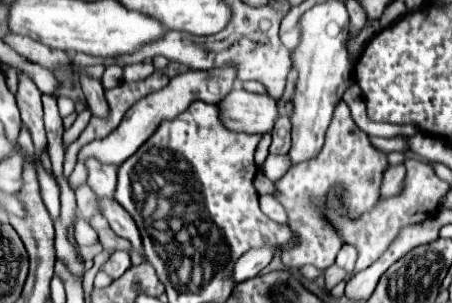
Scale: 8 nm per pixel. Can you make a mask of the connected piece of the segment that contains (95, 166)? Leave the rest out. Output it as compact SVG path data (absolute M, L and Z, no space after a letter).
M87 158L87 160L85 160L85 168L87 168L87 172L89 172L89 176L87 176L89 188L91 188L97 196L113 198L115 184L117 184L117 168L115 168L115 166L101 164L101 162L97 162L95 158Z

